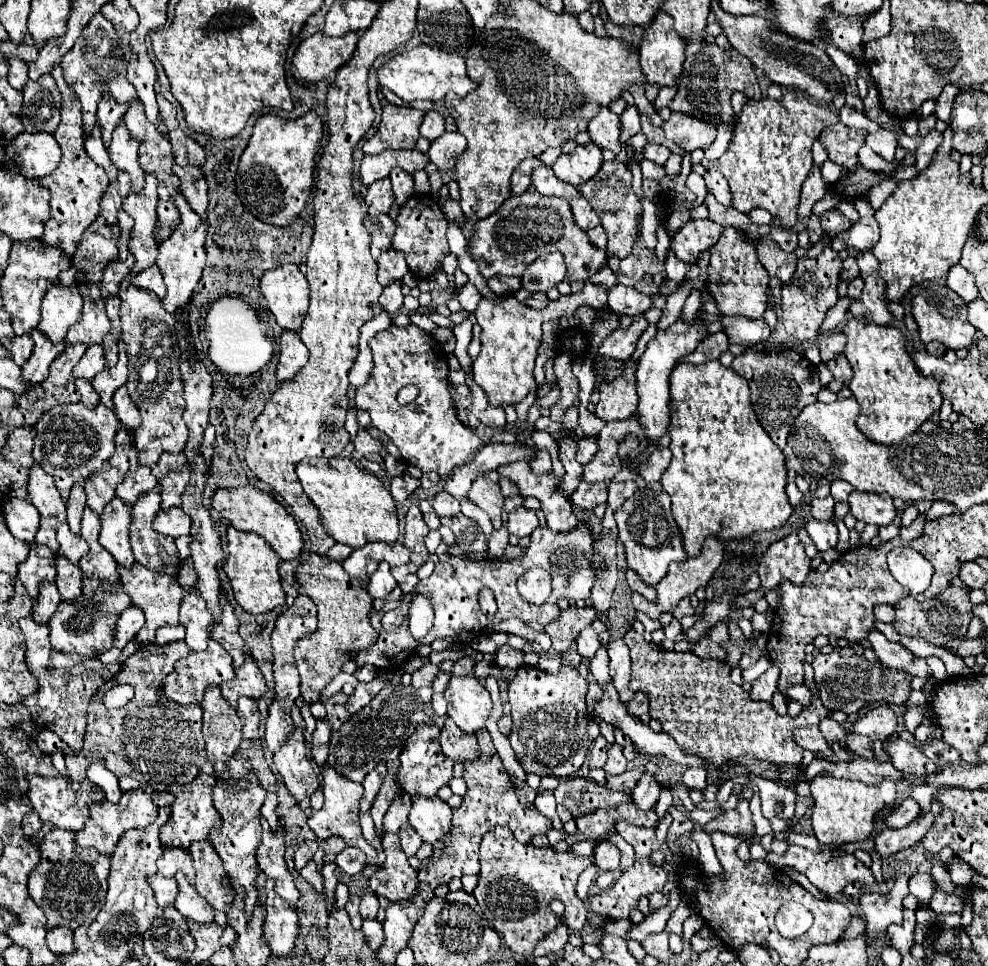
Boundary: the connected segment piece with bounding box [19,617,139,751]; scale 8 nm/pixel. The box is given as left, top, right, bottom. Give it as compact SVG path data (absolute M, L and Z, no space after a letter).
M23 617L19 619L19 627L25 635L25 661L27 667L31 671L31 675L39 681L39 691L35 695L29 695L23 705L29 709L31 719L39 725L39 727L51 727L61 739L63 743L67 743L73 751L79 751L83 747L83 737L85 737L85 723L87 723L87 707L91 697L97 693L97 689L109 681L111 677L115 677L121 669L127 657L131 657L131 653L135 653L139 649L137 641L131 641L123 653L121 659L115 661L115 665L105 665L99 659L83 659L79 655L71 655L71 653L61 653L55 651L49 643L49 631L47 625L39 625L35 623L31 617Z

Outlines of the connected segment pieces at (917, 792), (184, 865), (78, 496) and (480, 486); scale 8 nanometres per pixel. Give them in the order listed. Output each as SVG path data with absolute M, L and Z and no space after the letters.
M923 783L913 787L911 797L919 803L919 817L924 816L927 814L927 811L929 811L935 791L939 791L939 789L937 789L937 787L923 787Z
M169 847L163 851L163 855L157 859L157 869L159 875L163 877L173 877L177 871L183 871L191 883L195 883L195 869L193 869L193 859L189 851L181 847Z
M75 483L71 487L71 495L69 495L69 501L67 501L67 523L69 523L69 527L71 527L71 531L75 535L79 535L83 507L85 507L85 491L83 491L83 485L81 483Z
M497 471L485 473L481 477L477 477L467 493L467 497L481 507L493 521L493 527L499 529L503 525L501 521L501 509L503 509L503 495L499 491L499 475Z

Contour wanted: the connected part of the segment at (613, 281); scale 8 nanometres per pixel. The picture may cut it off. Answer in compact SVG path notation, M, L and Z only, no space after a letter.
M603 267L603 271L599 275L591 275L589 281L599 283L599 285L605 285L607 289L611 289L613 285L617 285L617 277L615 277L615 273L611 273L609 267Z

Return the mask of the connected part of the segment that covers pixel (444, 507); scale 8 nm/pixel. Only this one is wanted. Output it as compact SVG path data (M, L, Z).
M447 491L437 493L437 495L433 497L431 505L433 505L433 509L435 509L435 513L437 513L439 517L447 517L447 515L457 515L457 513L459 513L459 499L455 499L455 497L453 497L451 493L447 493Z

